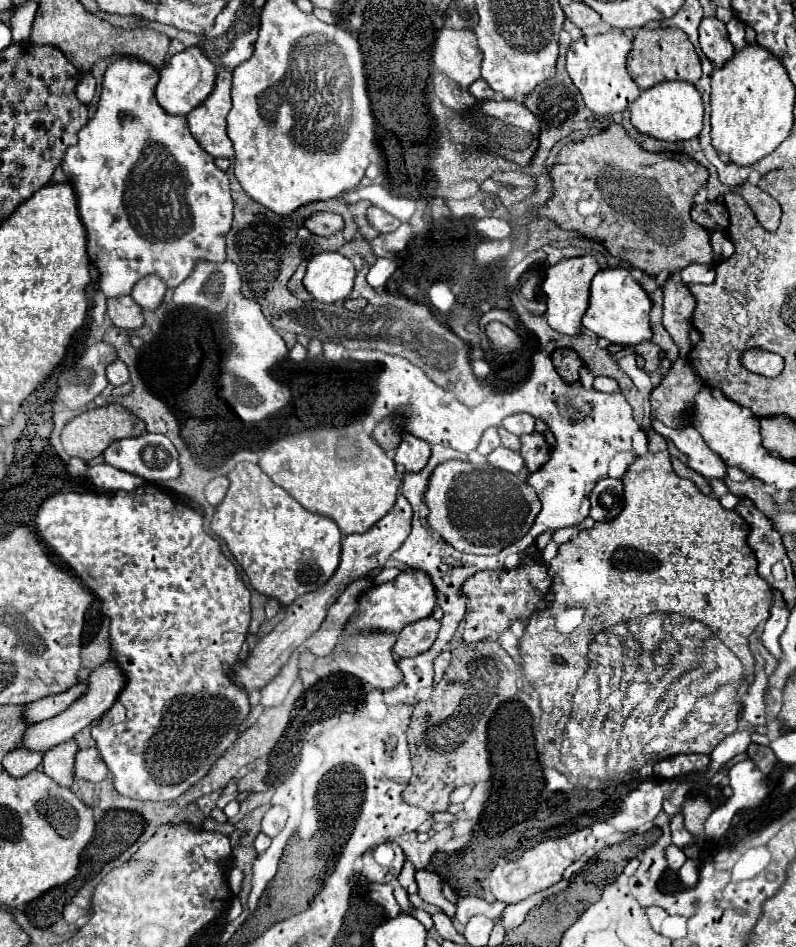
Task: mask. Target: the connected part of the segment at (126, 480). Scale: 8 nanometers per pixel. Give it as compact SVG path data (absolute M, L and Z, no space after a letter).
M98 463L98 465L92 465L88 467L86 471L88 479L102 491L118 491L118 489L136 489L144 483L142 477L136 477L132 473L126 473L126 471L120 471L108 463Z

